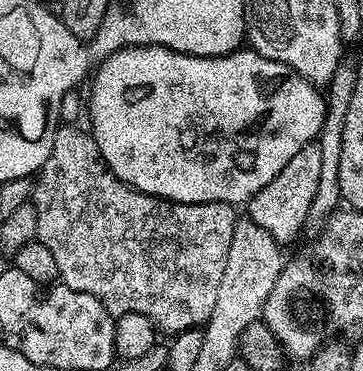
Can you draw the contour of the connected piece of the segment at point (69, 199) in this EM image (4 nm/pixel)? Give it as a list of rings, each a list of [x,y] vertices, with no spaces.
[[[65,125],[57,130],[51,154],[35,175],[31,201],[39,220],[36,241],[41,242],[43,248],[49,249],[51,256],[55,256],[57,277],[64,285],[70,286],[72,290],[87,292],[91,296],[95,296],[95,300],[99,300],[103,304],[103,308],[107,308],[107,312],[114,316],[139,312],[139,316],[147,316],[147,320],[151,320],[158,331],[166,330],[169,336],[176,336],[185,330],[204,327],[206,320],[211,316],[211,311],[215,308],[215,299],[219,296],[219,284],[223,281],[223,271],[227,269],[227,252],[231,252],[231,232],[235,232],[235,224],[239,221],[239,214],[233,211],[236,209],[230,203],[183,204],[139,192],[125,182],[119,181],[109,171],[92,133],[85,131],[84,134],[83,131],[76,130],[73,126]]]

